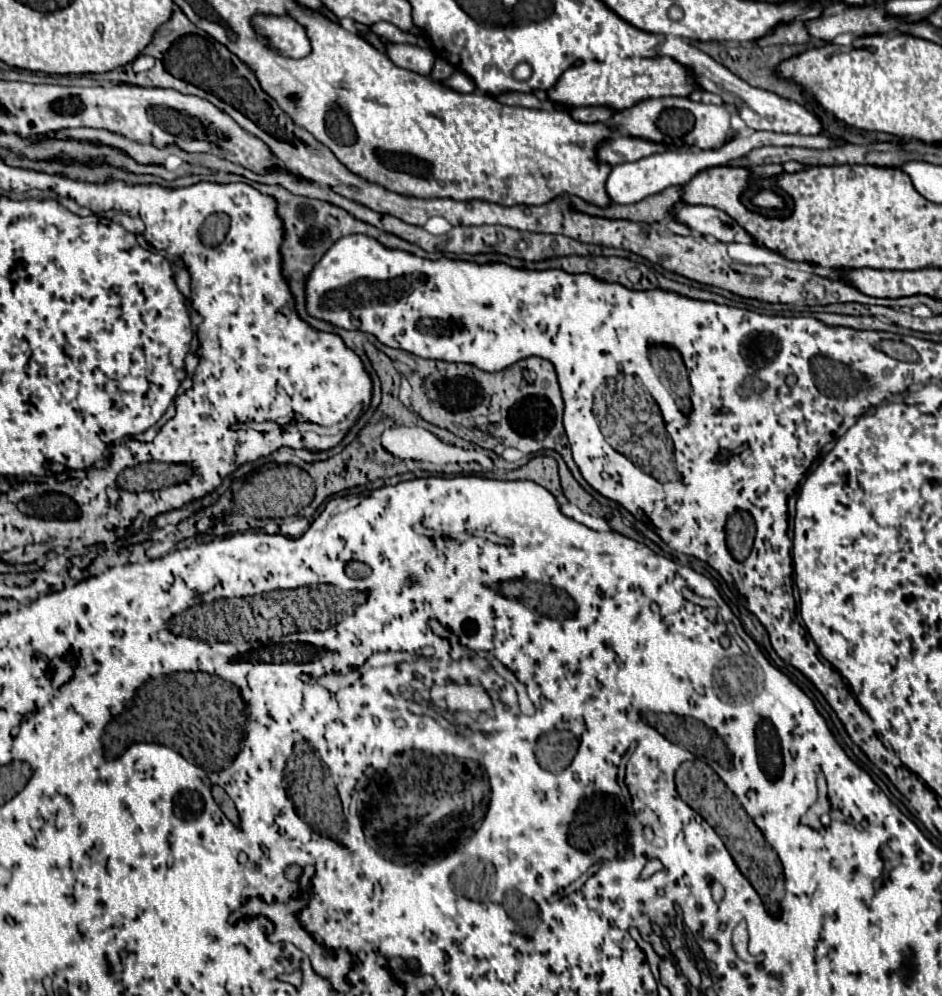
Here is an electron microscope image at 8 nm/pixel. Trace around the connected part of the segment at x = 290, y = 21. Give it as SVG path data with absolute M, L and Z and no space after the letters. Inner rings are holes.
M254 14L250 18L256 36L264 38L272 50L288 58L304 58L310 54L310 38L306 28L290 16L276 14Z

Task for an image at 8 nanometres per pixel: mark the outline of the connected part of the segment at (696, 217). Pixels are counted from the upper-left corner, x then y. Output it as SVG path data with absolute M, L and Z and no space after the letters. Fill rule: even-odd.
M680 202L678 210L674 210L674 216L702 236L714 236L720 242L754 244L754 238L734 218L730 218L726 212L718 208L688 206Z

